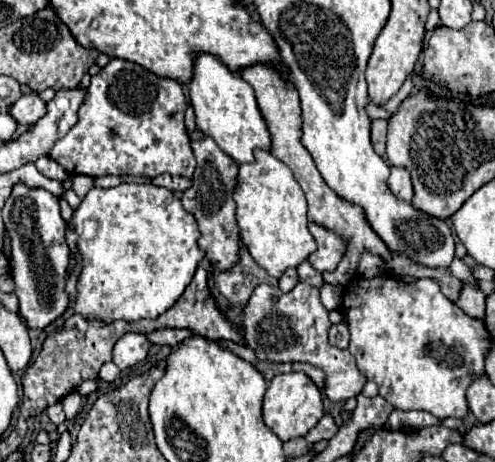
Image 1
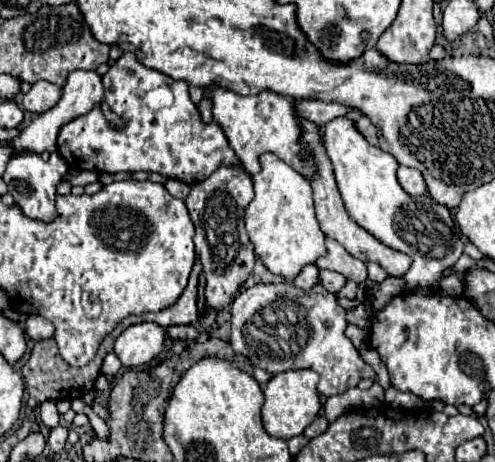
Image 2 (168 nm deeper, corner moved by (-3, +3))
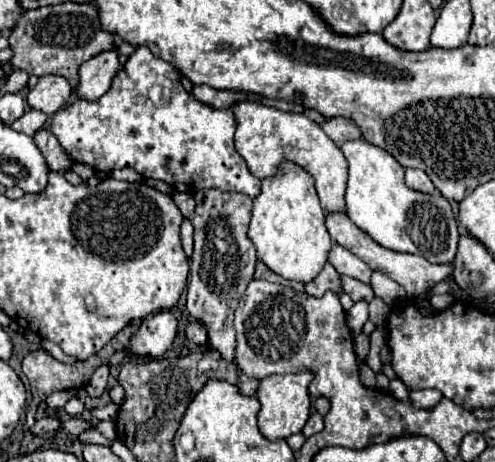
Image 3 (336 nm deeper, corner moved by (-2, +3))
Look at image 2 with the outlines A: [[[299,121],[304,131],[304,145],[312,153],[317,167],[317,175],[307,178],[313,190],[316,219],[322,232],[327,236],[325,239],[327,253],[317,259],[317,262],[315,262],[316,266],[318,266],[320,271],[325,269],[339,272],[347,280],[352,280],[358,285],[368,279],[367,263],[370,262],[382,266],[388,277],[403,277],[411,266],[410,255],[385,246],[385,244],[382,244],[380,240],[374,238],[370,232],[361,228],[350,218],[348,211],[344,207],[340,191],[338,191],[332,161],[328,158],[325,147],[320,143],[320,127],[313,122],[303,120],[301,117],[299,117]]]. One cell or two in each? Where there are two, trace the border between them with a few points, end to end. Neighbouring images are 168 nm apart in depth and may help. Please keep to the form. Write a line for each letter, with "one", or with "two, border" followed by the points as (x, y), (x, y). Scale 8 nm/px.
A: two, border (326, 237), (335, 239), (349, 253), (366, 263)

